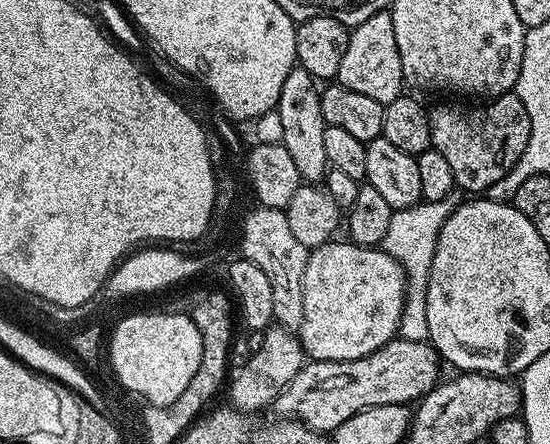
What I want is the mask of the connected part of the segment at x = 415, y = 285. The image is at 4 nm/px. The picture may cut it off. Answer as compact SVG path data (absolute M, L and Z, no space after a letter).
M453 199L440 202L428 202L400 208L392 214L392 222L381 242L381 249L392 258L398 260L398 265L406 275L406 297L404 310L400 314L398 336L402 338L428 337L428 278L432 274L432 258L436 254L436 242L444 222L454 213L456 204Z

